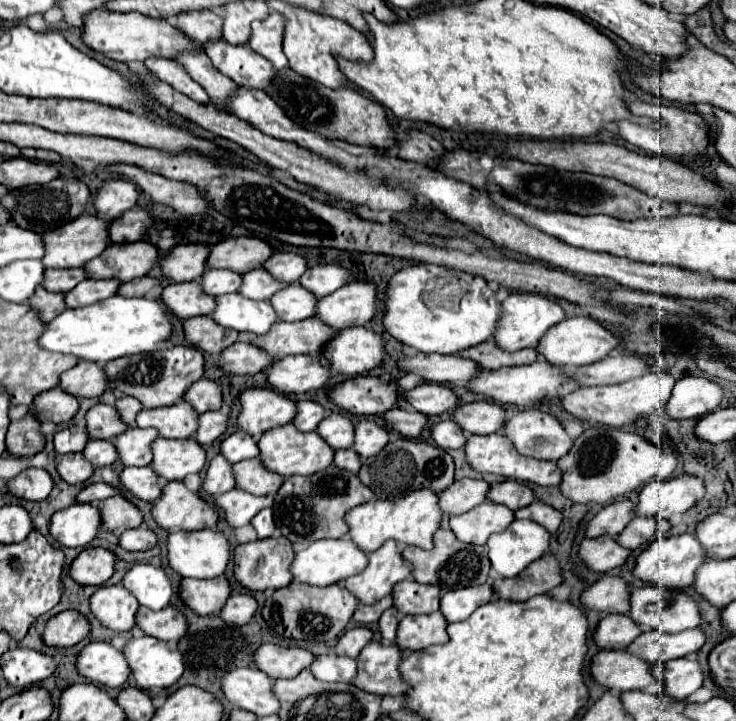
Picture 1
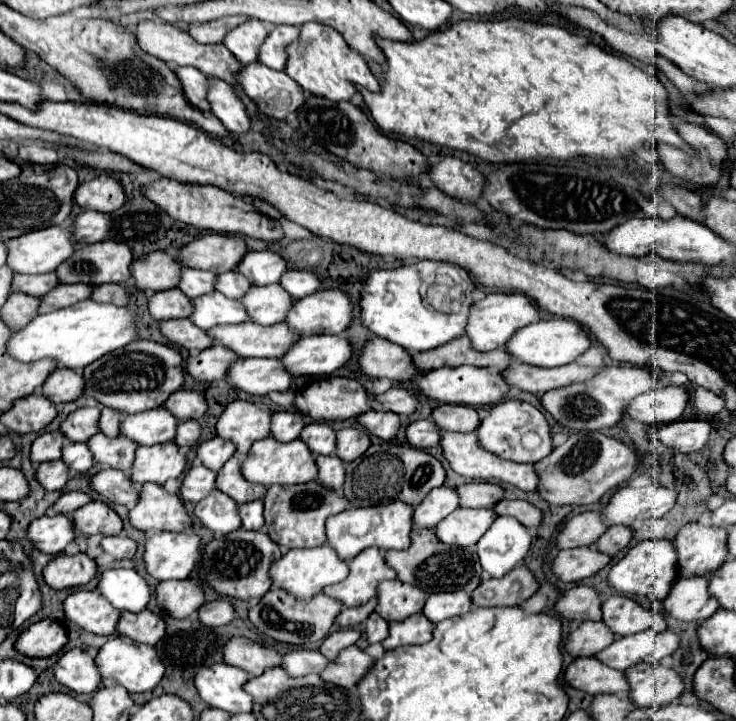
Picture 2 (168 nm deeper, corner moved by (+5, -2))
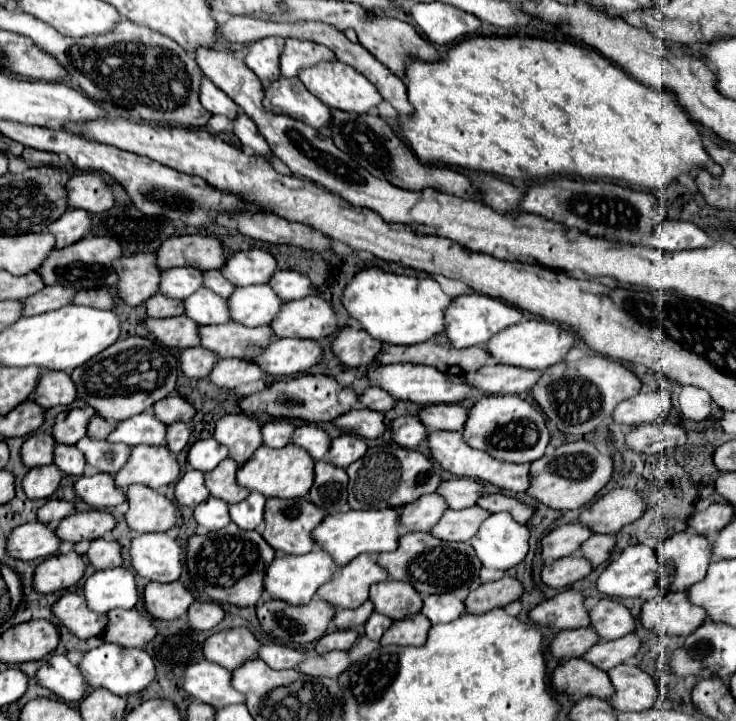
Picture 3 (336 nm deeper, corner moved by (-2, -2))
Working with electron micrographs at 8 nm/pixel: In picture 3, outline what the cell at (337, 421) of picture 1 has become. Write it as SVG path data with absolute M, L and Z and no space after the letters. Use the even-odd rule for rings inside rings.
M308 423L308 425L300 425L294 431L292 443L304 447L314 457L314 461L320 461L328 455L328 447L332 445L332 439L324 429L320 429L318 425Z

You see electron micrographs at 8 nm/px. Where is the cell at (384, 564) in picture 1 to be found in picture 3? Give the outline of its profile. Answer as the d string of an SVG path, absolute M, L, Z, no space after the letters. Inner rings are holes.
M362 553L348 565L338 567L334 579L318 589L318 597L338 609L356 609L368 601L372 583L386 581L388 573L376 565L376 557Z

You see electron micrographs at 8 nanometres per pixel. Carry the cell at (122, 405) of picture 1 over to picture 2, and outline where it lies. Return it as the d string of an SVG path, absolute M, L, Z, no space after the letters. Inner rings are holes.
M101 409L101 417L99 417L99 429L103 435L107 437L115 437L119 433L119 423L121 423L121 413L113 411L113 409Z

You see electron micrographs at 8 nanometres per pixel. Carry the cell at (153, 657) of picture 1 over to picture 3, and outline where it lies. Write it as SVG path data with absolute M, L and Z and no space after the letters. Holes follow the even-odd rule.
M104 643L96 649L90 649L78 667L90 687L104 687L120 697L140 693L156 679L154 661L144 649L128 649L128 647L118 647L114 643Z

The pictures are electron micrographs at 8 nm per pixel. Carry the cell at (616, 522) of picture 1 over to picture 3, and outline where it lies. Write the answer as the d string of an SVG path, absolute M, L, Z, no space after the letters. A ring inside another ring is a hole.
M568 523L560 525L550 535L542 539L542 559L554 561L566 555L572 555L582 547L586 539L590 539L594 533L590 527L584 527L582 523Z

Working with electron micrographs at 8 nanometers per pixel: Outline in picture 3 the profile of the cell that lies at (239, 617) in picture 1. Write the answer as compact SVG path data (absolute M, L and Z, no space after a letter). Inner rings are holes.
M194 601L188 609L190 625L198 631L214 629L224 619L224 609L214 601Z

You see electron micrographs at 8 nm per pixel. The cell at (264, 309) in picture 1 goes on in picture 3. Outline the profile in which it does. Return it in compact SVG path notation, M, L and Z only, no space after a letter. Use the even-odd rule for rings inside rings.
M206 287L184 299L184 305L186 315L194 319L198 325L220 325L232 319L228 311L228 301L216 295L214 291L208 291Z

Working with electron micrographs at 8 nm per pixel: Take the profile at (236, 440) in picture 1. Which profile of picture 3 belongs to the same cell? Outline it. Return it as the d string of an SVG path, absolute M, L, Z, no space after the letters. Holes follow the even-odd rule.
M202 439L202 441L196 441L190 451L188 451L188 465L202 471L202 473L208 473L212 471L214 467L218 467L220 461L224 461L228 457L228 447L222 447L220 443L216 443L216 439Z

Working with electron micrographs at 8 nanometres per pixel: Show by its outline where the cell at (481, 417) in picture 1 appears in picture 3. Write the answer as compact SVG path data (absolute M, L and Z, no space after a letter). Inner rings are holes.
M428 405L418 413L418 417L428 431L462 431L464 419L468 419L468 409L462 405Z

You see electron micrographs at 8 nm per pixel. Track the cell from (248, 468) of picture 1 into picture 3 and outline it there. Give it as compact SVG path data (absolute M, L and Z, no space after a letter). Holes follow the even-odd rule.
M224 459L220 467L206 473L204 477L206 477L206 487L210 495L226 503L240 503L242 499L246 499L250 491L236 483L236 471L238 471L238 463L234 459Z

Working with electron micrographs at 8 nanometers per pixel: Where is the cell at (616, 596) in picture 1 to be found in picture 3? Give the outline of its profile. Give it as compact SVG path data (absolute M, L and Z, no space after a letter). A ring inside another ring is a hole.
M568 589L530 611L530 619L536 625L546 625L554 629L578 629L588 627L590 617L584 607L584 595L576 589Z

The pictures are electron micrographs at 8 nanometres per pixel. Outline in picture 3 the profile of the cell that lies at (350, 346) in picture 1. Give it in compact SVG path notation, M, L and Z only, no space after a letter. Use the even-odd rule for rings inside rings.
M276 339L266 351L254 359L270 375L296 375L308 373L322 359L318 341L308 339Z

